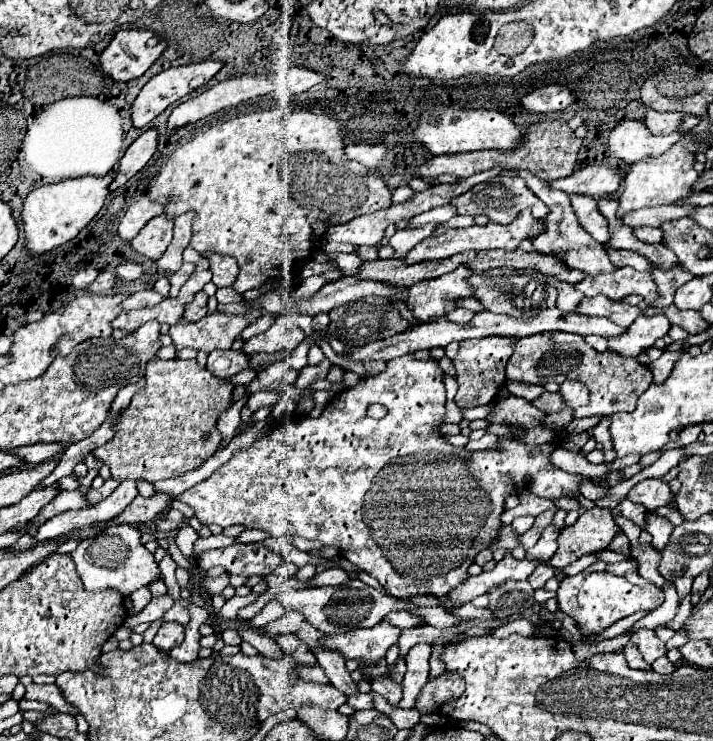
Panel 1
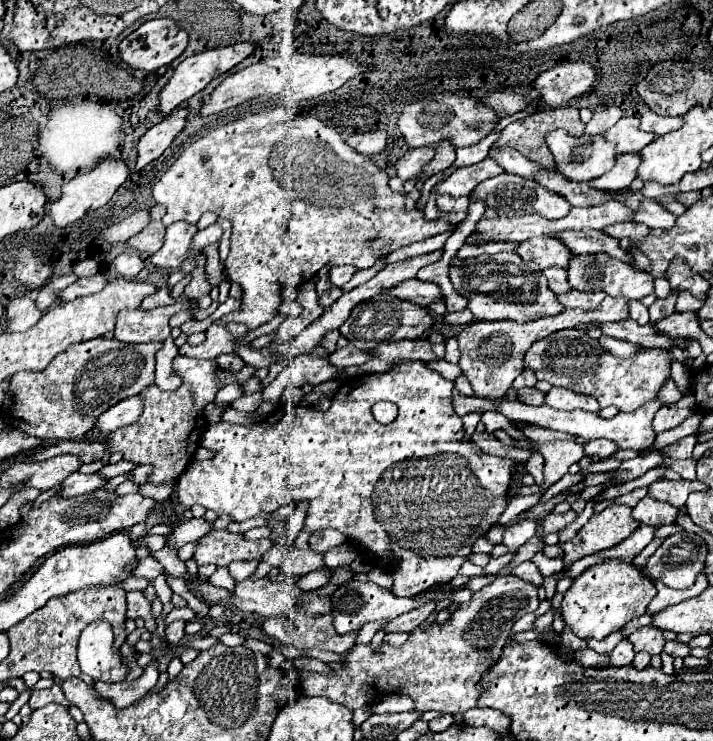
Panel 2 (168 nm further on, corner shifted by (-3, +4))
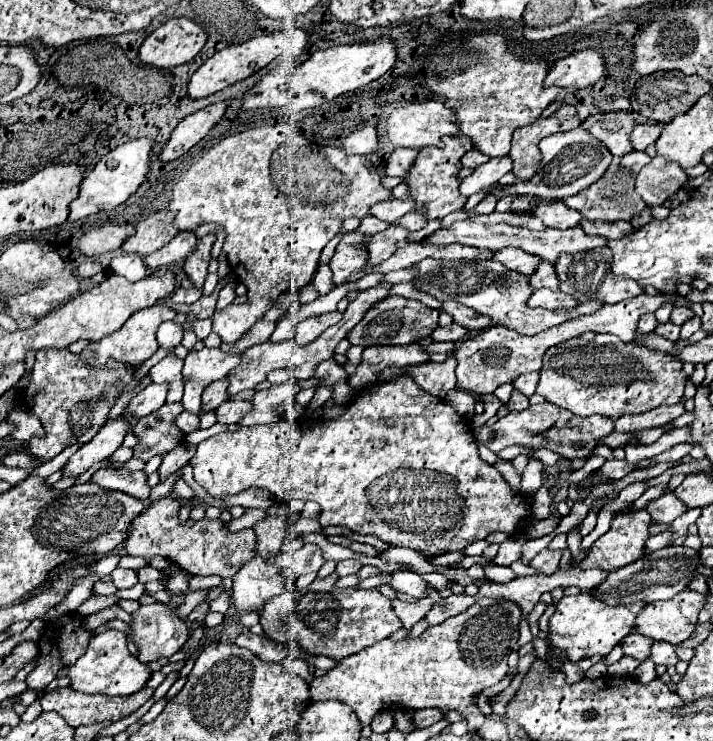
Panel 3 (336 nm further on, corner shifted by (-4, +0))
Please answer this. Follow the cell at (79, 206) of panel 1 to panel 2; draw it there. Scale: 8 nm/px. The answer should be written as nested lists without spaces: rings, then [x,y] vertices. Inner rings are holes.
[[[102,159],[92,171],[82,173],[78,177],[74,177],[72,181],[68,181],[62,187],[62,195],[58,201],[50,203],[50,213],[54,217],[54,223],[58,227],[68,227],[74,221],[78,221],[80,217],[84,217],[88,211],[96,211],[100,207],[104,207],[112,195],[118,191],[118,187],[128,179],[128,161],[126,159]]]

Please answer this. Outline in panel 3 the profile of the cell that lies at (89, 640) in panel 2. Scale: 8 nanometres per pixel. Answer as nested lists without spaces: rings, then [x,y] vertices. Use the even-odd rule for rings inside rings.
[[[107,629],[107,631],[97,633],[91,639],[85,655],[81,655],[81,659],[77,659],[77,663],[73,667],[69,667],[67,675],[71,679],[71,687],[75,687],[77,691],[103,693],[103,695],[115,697],[115,695],[131,695],[131,693],[137,693],[139,689],[143,689],[151,671],[149,671],[149,667],[139,663],[139,659],[135,655],[129,653],[125,633],[121,633],[117,629]]]

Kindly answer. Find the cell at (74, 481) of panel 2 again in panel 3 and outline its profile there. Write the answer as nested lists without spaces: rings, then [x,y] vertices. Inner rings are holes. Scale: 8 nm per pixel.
[[[99,469],[93,477],[91,483],[97,483],[99,487],[113,489],[113,491],[123,491],[127,495],[133,495],[137,499],[147,499],[149,497],[149,485],[145,483],[147,475],[143,471],[125,471],[125,469]]]

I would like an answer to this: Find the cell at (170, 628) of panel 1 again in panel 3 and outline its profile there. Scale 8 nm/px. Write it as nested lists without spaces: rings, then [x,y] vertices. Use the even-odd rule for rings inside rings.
[[[153,603],[133,613],[131,635],[139,649],[137,659],[147,663],[179,651],[189,637],[189,627],[163,603]]]

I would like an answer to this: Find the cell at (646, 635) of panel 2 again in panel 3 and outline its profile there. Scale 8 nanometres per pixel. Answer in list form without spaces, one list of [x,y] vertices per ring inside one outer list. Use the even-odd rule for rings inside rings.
[[[633,631],[629,633],[625,639],[623,639],[623,653],[629,655],[629,657],[635,657],[639,661],[647,659],[649,657],[649,651],[651,651],[651,645],[653,645],[653,639]]]

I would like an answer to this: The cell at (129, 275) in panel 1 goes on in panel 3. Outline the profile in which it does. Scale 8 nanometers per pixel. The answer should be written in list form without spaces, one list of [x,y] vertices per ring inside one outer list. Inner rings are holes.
[[[119,255],[119,257],[111,259],[109,267],[115,275],[121,275],[129,281],[139,281],[147,275],[147,269],[145,269],[143,259],[139,255]]]

